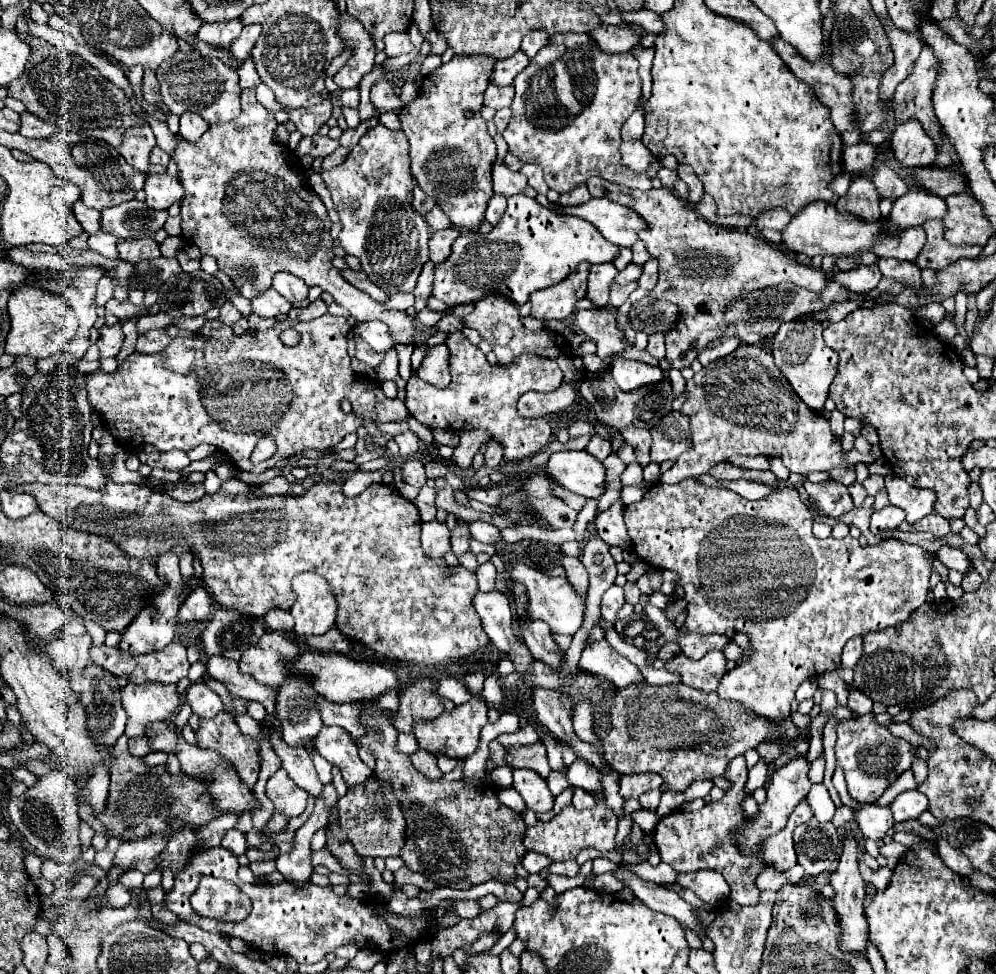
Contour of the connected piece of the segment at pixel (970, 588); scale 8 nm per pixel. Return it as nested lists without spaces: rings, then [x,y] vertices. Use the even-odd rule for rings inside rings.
[[[974,570],[974,572],[968,572],[968,576],[964,576],[962,580],[962,590],[964,592],[976,592],[980,588],[980,574]]]

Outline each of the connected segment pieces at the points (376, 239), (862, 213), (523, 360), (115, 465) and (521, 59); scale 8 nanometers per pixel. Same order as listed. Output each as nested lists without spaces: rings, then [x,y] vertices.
[[[378,124],[368,130],[346,162],[324,170],[322,178],[332,192],[342,222],[340,244],[362,262],[362,270],[388,294],[412,292],[428,258],[430,228],[412,208],[412,174],[408,140],[402,130],[388,130]]]
[[[854,176],[844,198],[838,198],[838,212],[852,212],[868,222],[876,222],[882,214],[878,208],[880,194],[868,176]]]
[[[462,332],[448,334],[444,344],[450,348],[450,374],[452,374],[450,386],[444,390],[436,390],[436,388],[430,388],[430,384],[424,384],[418,376],[412,376],[406,384],[406,408],[408,408],[408,412],[420,424],[424,424],[428,428],[448,428],[452,432],[464,432],[470,428],[488,428],[494,434],[494,440],[500,442],[502,448],[506,450],[504,460],[508,460],[508,462],[524,460],[524,458],[534,456],[536,452],[540,452],[550,440],[550,434],[552,434],[550,424],[546,418],[534,418],[534,420],[522,418],[516,412],[516,402],[528,390],[556,390],[562,382],[562,372],[560,372],[558,364],[554,360],[548,360],[548,358],[538,356],[538,354],[522,354],[518,358],[518,362],[514,362],[506,368],[490,366],[486,362],[486,356],[480,352],[480,348],[470,344]]]
[[[120,450],[120,456],[116,456],[116,460],[112,462],[112,478],[116,478],[120,484],[122,482],[134,482],[134,484],[142,484],[144,478],[138,472],[130,472],[126,468],[126,450]]]
[[[518,50],[514,56],[510,56],[508,60],[500,60],[494,64],[494,70],[490,74],[490,84],[494,86],[510,86],[514,82],[514,78],[528,66],[528,58],[522,50]]]

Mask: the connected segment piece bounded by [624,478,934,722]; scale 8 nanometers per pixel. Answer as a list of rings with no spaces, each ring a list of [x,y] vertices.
[[[688,478],[688,480],[672,484],[672,486],[664,484],[664,482],[656,482],[646,490],[646,494],[640,502],[626,506],[624,522],[628,528],[628,536],[632,540],[632,548],[638,554],[638,558],[642,558],[646,564],[652,564],[654,568],[668,568],[680,576],[680,586],[686,592],[686,596],[682,596],[682,598],[688,602],[688,618],[686,618],[682,628],[688,628],[688,632],[704,632],[704,634],[724,634],[726,630],[736,630],[736,632],[744,632],[750,638],[752,654],[748,656],[748,661],[722,676],[720,686],[718,686],[718,694],[720,694],[720,698],[734,700],[734,702],[744,704],[746,708],[752,708],[758,716],[764,716],[766,720],[772,720],[772,722],[788,718],[790,704],[794,700],[794,692],[798,690],[798,686],[806,678],[820,676],[820,674],[836,670],[840,666],[842,648],[850,638],[866,636],[868,632],[880,632],[880,630],[886,630],[890,626],[896,626],[896,624],[910,620],[910,614],[926,602],[926,594],[930,590],[930,574],[932,574],[932,558],[934,558],[932,552],[928,552],[920,546],[902,542],[902,540],[894,540],[894,538],[884,540],[876,546],[862,546],[852,536],[846,536],[842,540],[836,540],[836,538],[818,540],[812,534],[814,516],[810,514],[808,506],[800,500],[798,490],[790,488],[790,486],[778,486],[772,490],[770,496],[756,500],[756,502],[750,502],[750,500],[746,500],[730,490],[702,486],[694,478]]]

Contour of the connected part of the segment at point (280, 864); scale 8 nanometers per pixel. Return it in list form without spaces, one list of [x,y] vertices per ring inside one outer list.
[[[328,784],[324,788],[324,796],[316,800],[316,808],[310,816],[310,820],[296,830],[294,834],[294,850],[288,854],[280,854],[276,860],[276,870],[284,876],[286,882],[304,888],[306,884],[312,884],[310,874],[312,874],[312,850],[310,850],[310,840],[318,828],[324,828],[328,824],[326,810],[338,802],[336,788]]]

